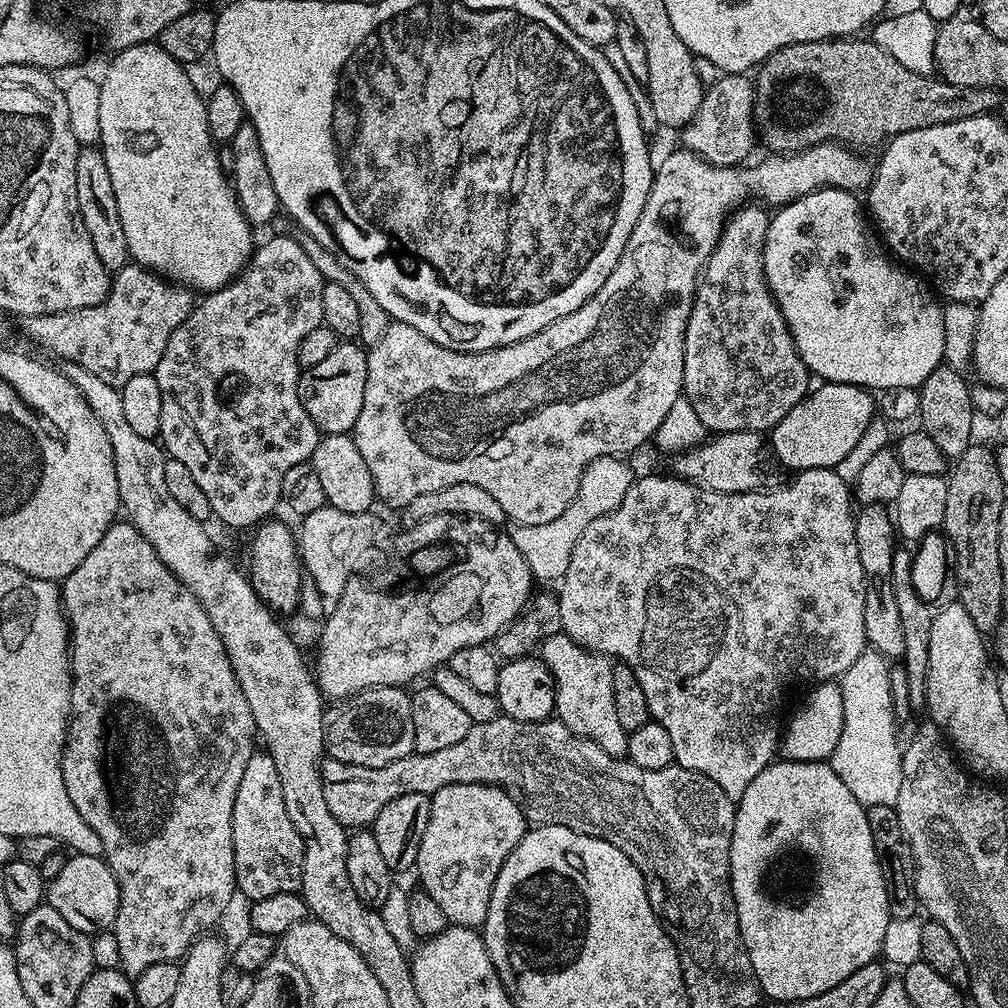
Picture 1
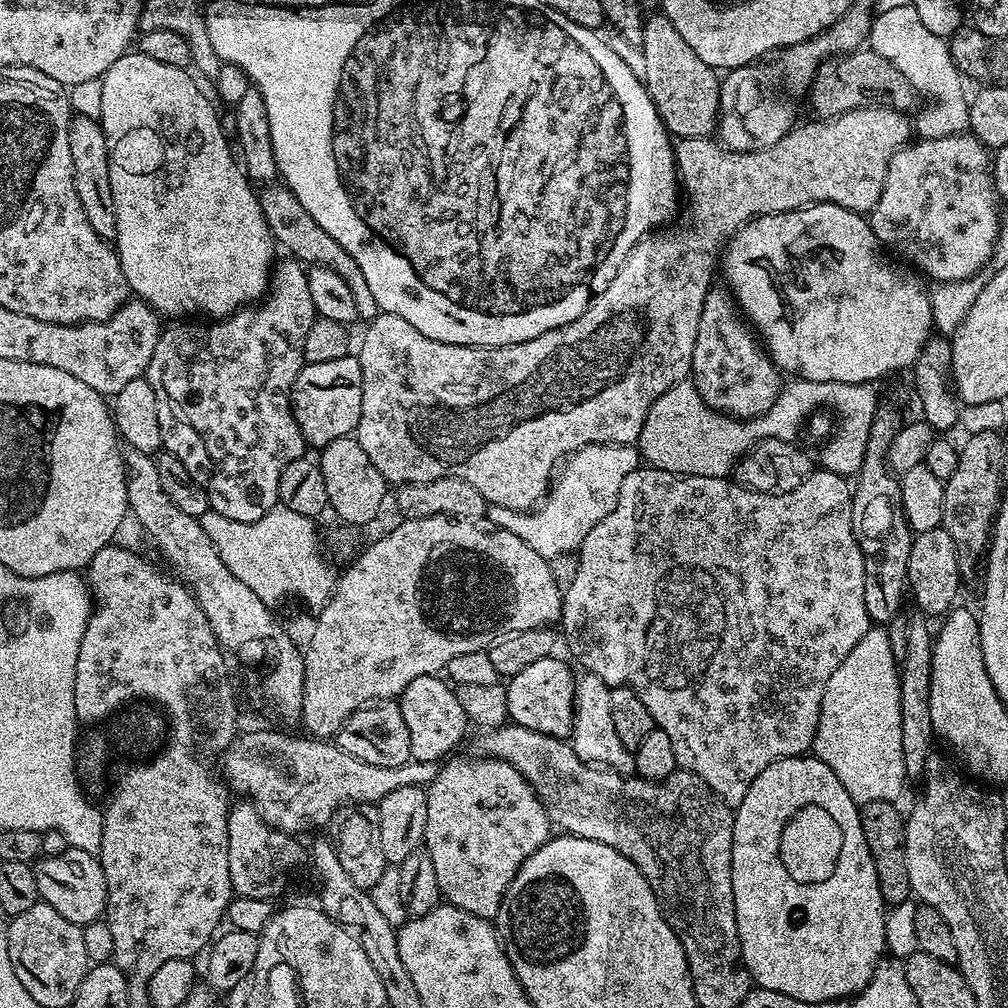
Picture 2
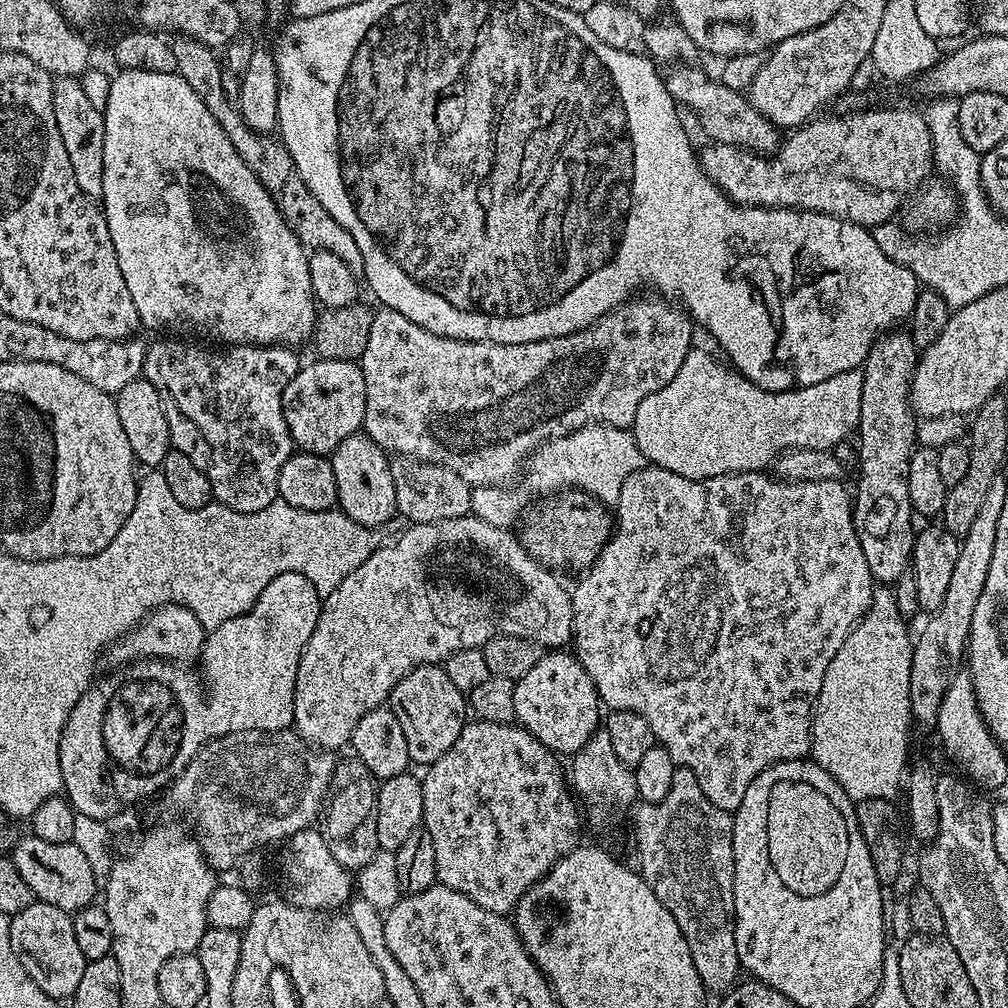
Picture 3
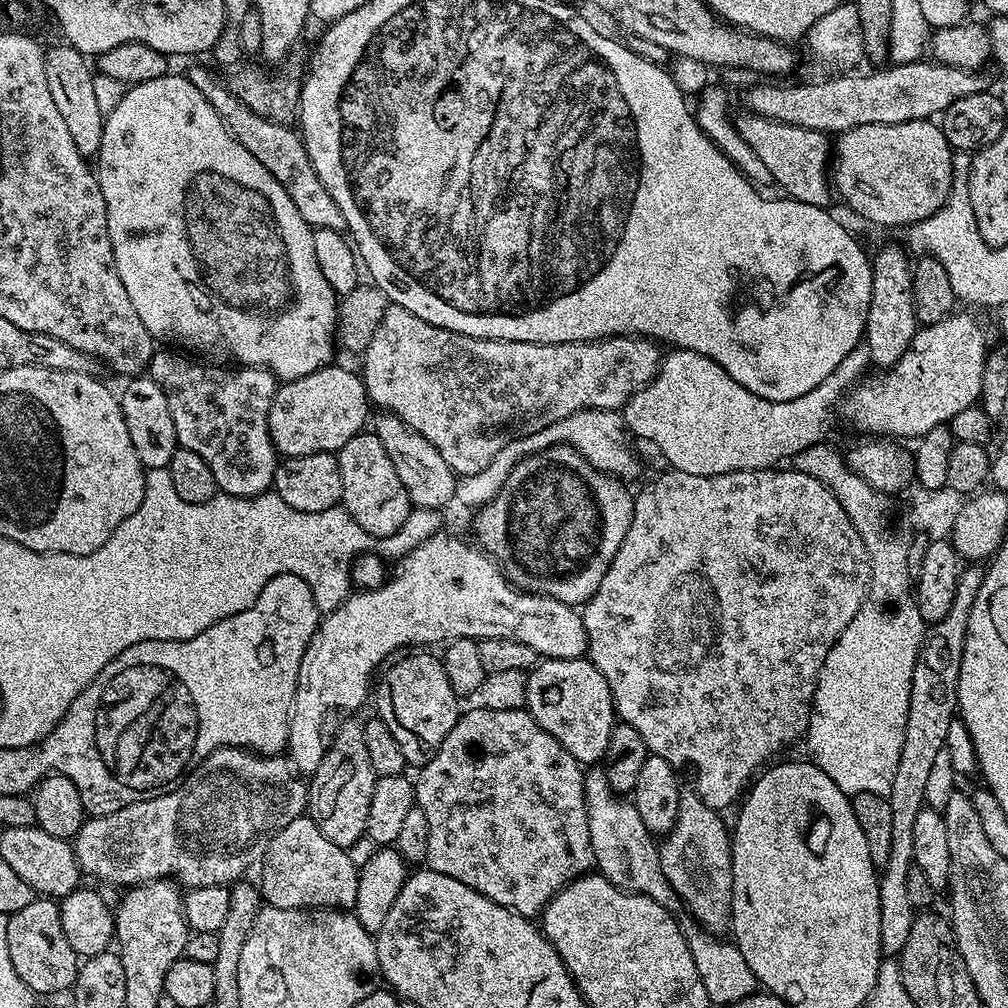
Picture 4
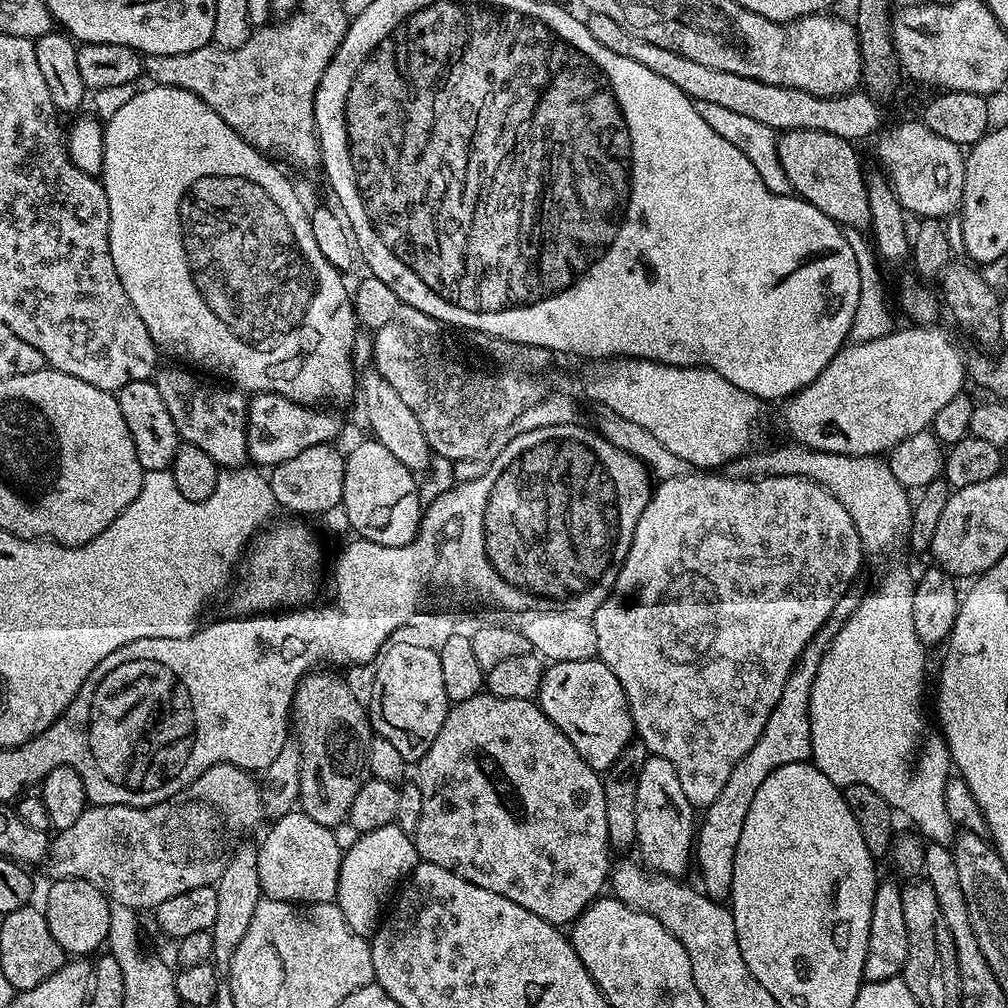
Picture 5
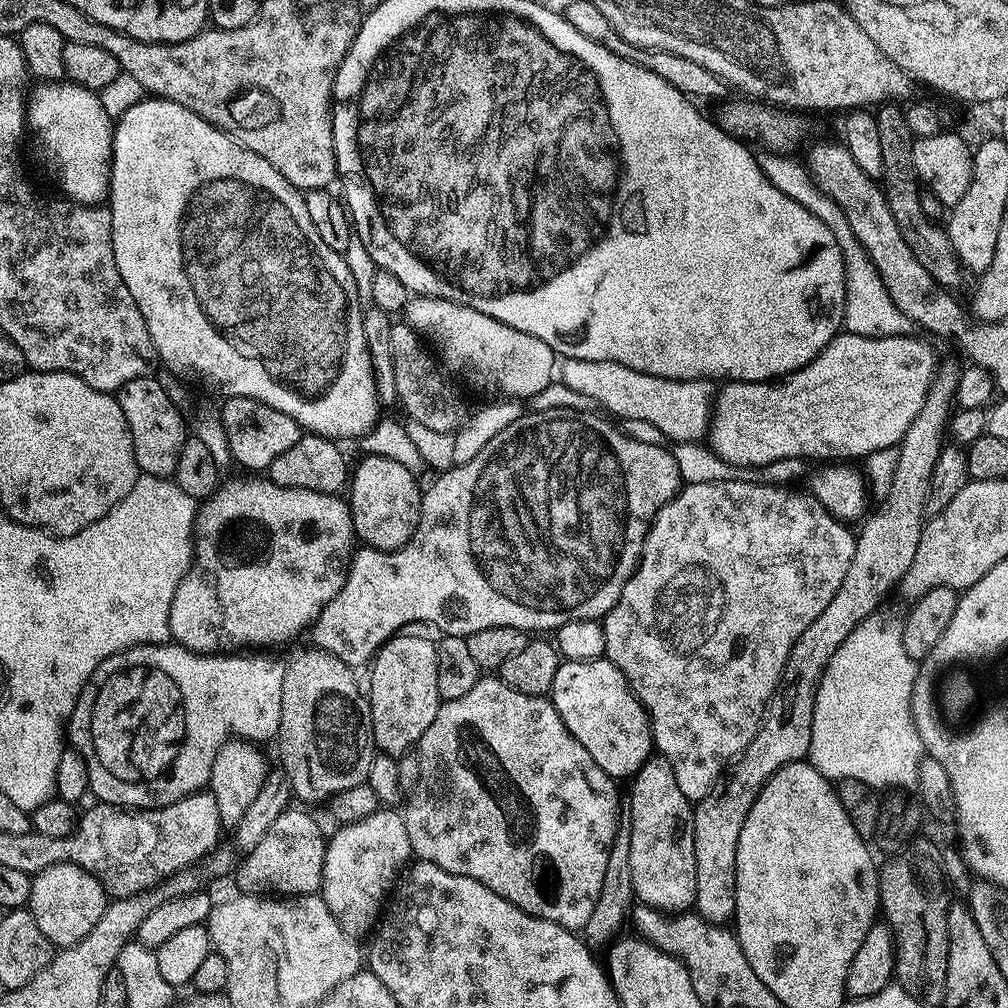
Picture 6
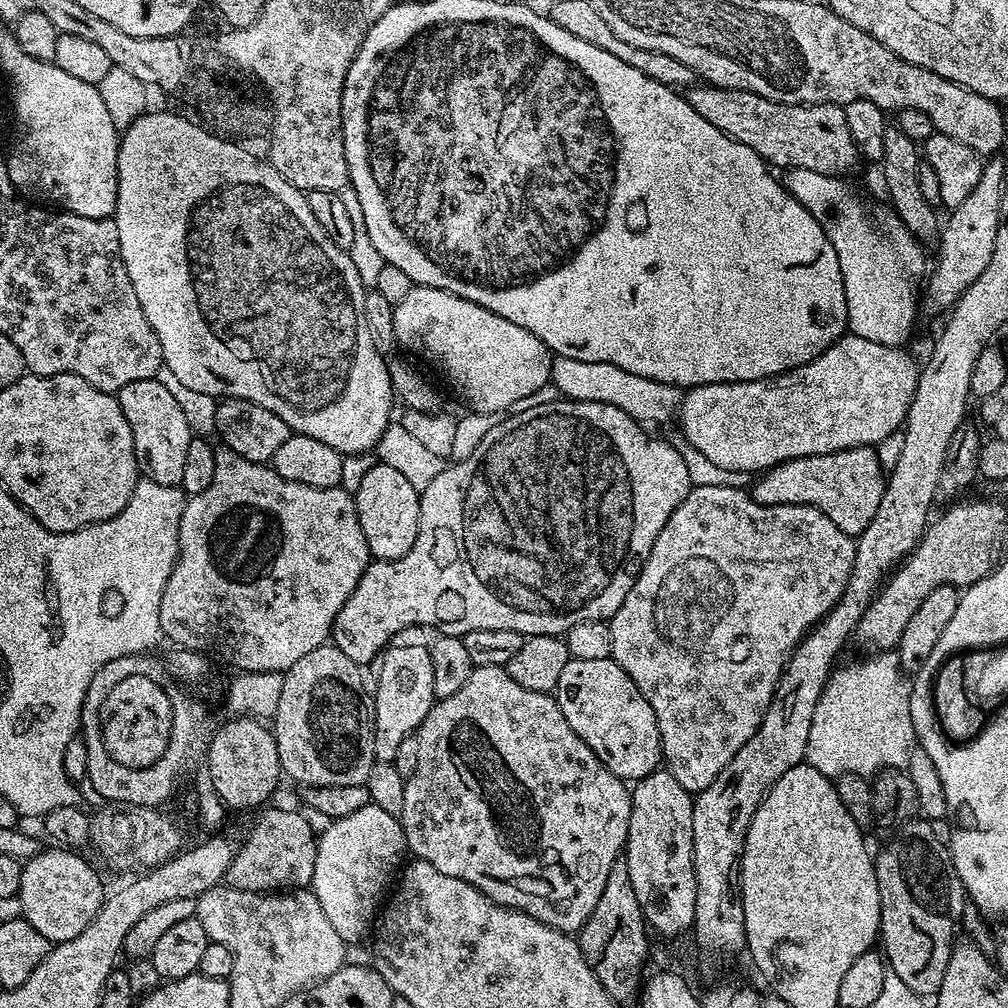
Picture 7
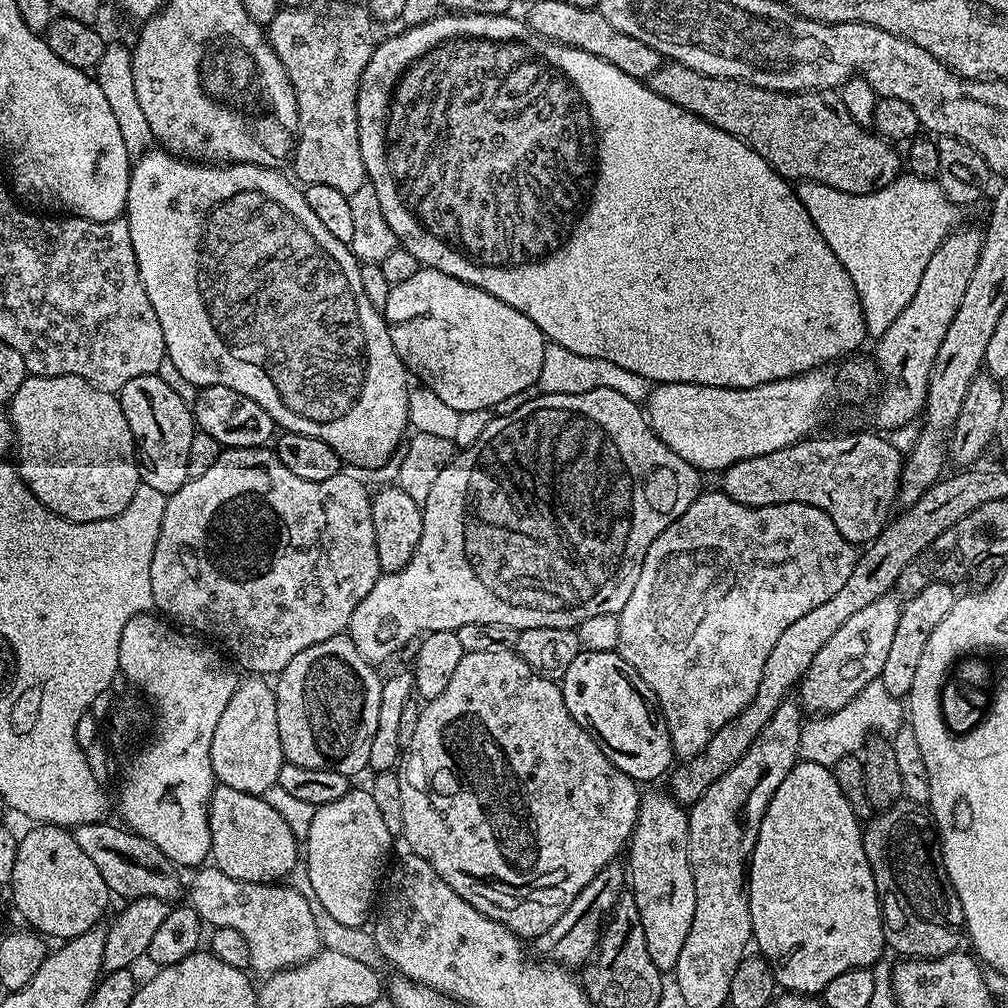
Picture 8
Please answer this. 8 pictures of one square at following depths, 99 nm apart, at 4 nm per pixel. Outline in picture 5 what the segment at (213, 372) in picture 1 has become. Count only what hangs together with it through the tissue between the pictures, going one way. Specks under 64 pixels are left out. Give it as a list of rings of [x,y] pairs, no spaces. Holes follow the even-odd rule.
[[[187,367],[163,368],[155,373],[154,383],[158,386],[158,394],[162,394],[162,402],[166,402],[166,410],[170,410],[170,418],[174,418],[181,441],[210,454],[221,469],[245,467],[249,463],[246,442],[249,397],[232,386],[219,388],[216,384],[207,384]]]

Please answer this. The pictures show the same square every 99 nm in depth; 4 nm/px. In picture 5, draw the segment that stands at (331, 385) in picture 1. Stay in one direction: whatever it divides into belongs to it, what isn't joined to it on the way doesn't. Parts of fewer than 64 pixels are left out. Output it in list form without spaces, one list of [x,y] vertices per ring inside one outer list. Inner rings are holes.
[[[258,392],[248,402],[248,459],[253,465],[275,466],[286,462],[286,458],[295,458],[302,454],[302,450],[310,450],[310,446],[322,446],[333,443],[340,432],[340,416],[336,412],[319,412],[321,409],[316,406],[299,404],[296,400],[286,398],[277,392]]]

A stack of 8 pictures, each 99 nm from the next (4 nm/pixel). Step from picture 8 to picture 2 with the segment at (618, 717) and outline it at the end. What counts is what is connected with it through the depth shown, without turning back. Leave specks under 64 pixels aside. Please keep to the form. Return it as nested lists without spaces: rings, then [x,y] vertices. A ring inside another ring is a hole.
[[[553,654],[538,658],[538,662],[514,674],[506,684],[506,702],[511,723],[526,726],[526,730],[538,730],[547,736],[568,738],[572,735],[572,723],[576,717],[576,676],[568,669],[569,661],[558,657]]]

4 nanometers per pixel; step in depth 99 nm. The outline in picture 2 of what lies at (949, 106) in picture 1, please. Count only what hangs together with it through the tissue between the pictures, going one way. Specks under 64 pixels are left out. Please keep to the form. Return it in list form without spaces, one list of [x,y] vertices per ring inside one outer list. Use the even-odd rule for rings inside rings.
[[[865,46],[857,52],[848,52],[828,61],[812,79],[810,101],[817,117],[827,118],[849,112],[855,108],[893,108],[908,114],[917,107],[918,97],[914,86],[902,78],[895,66],[890,66],[882,54]]]

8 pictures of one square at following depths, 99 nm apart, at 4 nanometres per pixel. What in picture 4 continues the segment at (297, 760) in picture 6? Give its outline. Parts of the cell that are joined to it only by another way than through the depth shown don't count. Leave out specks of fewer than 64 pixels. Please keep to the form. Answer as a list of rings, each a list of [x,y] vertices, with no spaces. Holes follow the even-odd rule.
[[[345,720],[348,721],[337,730],[336,737],[331,737],[318,770],[311,773],[306,812],[330,842],[348,850],[351,844],[365,839],[366,814],[370,814],[370,798],[374,798],[378,777],[374,766],[370,766],[363,723]]]

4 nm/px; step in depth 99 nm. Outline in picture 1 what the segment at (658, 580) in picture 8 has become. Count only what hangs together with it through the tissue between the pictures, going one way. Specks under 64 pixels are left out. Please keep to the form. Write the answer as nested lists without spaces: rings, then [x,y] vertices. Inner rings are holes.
[[[811,468],[805,472],[797,472],[791,478],[789,484],[781,483],[779,486],[773,486],[767,490],[759,492],[715,492],[709,488],[700,488],[697,484],[692,484],[689,480],[682,480],[675,474],[668,476],[640,476],[633,479],[630,490],[626,490],[626,498],[622,498],[622,506],[618,510],[611,512],[609,516],[599,516],[594,518],[582,530],[574,550],[570,554],[570,566],[566,570],[564,579],[559,581],[558,595],[560,598],[560,609],[562,610],[562,632],[569,636],[574,642],[578,642],[584,648],[589,648],[591,652],[598,652],[601,656],[607,656],[613,661],[630,666],[634,674],[638,677],[638,682],[642,686],[642,691],[646,693],[646,702],[648,703],[648,714],[651,719],[657,720],[670,733],[670,742],[674,742],[674,761],[681,768],[694,770],[710,782],[718,782],[722,790],[733,802],[738,802],[742,794],[746,794],[746,786],[766,770],[768,764],[777,759],[778,753],[782,748],[782,720],[780,724],[780,703],[784,700],[784,691],[791,684],[815,685],[817,682],[832,682],[844,675],[854,662],[868,648],[868,639],[866,638],[866,582],[862,574],[862,562],[858,558],[858,538],[856,537],[856,517],[854,515],[854,492],[850,487],[849,481],[843,480],[836,472],[835,468]]]

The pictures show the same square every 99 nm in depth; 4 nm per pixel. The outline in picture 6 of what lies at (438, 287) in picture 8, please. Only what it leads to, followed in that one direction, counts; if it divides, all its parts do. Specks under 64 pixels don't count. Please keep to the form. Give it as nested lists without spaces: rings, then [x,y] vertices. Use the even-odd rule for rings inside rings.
[[[413,295],[404,307],[403,315],[425,341],[434,345],[439,363],[441,360],[449,373],[457,372],[468,380],[493,384],[508,398],[530,398],[553,383],[558,357],[546,342],[522,334],[522,330],[514,330],[470,306]]]

